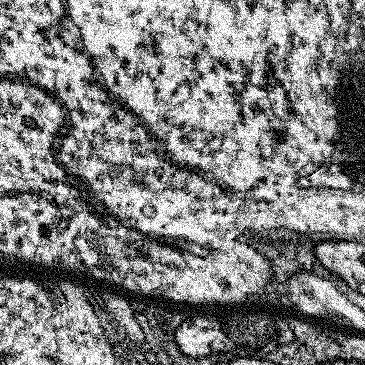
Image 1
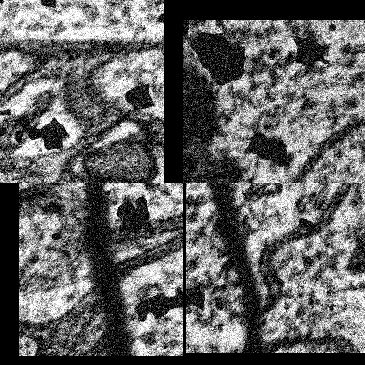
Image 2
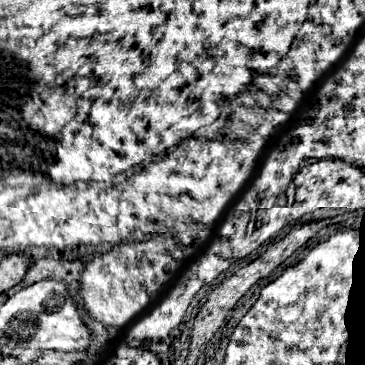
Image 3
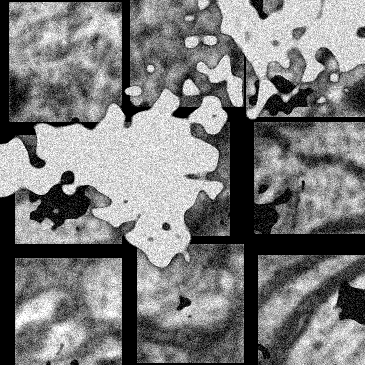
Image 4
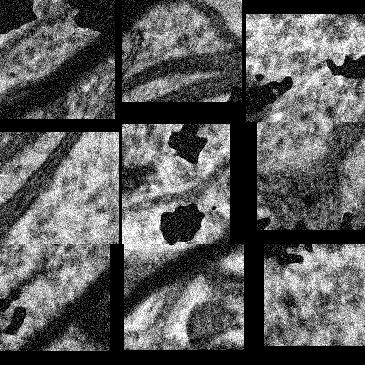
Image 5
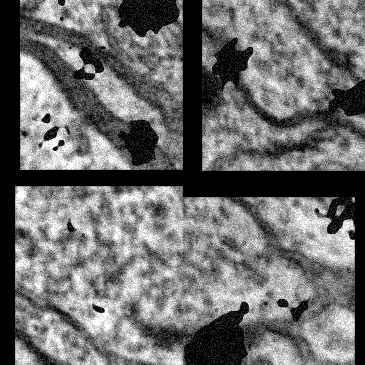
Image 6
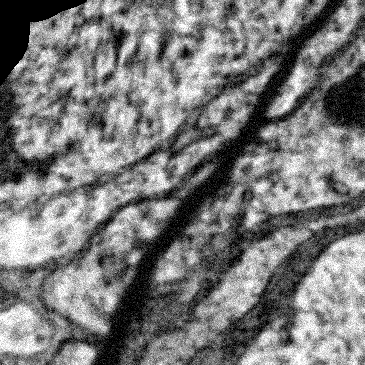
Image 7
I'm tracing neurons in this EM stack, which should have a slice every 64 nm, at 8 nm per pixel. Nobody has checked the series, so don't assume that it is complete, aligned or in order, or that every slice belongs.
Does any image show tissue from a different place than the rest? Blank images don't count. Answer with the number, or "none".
none

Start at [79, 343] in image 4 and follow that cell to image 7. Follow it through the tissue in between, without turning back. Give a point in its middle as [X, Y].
[20, 331]

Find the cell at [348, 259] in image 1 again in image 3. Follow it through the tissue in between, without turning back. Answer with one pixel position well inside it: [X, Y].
[0, 272]

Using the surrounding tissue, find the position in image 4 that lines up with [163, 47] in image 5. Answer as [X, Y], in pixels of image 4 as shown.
[321, 208]

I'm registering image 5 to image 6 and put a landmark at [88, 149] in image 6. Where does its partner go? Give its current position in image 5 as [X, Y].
[31, 232]

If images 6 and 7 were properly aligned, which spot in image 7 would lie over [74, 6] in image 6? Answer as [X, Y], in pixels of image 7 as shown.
[289, 186]

